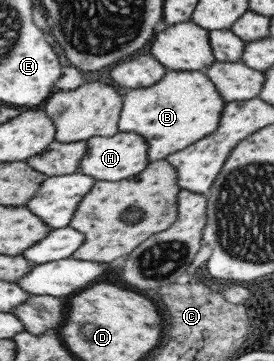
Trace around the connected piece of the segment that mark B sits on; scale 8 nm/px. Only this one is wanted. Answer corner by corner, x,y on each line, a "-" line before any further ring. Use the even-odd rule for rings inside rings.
201,70
166,71
158,83
144,89
132,89
124,95
118,131
142,135
148,143
150,161
164,159
172,151
180,151
216,129
224,101
202,73

